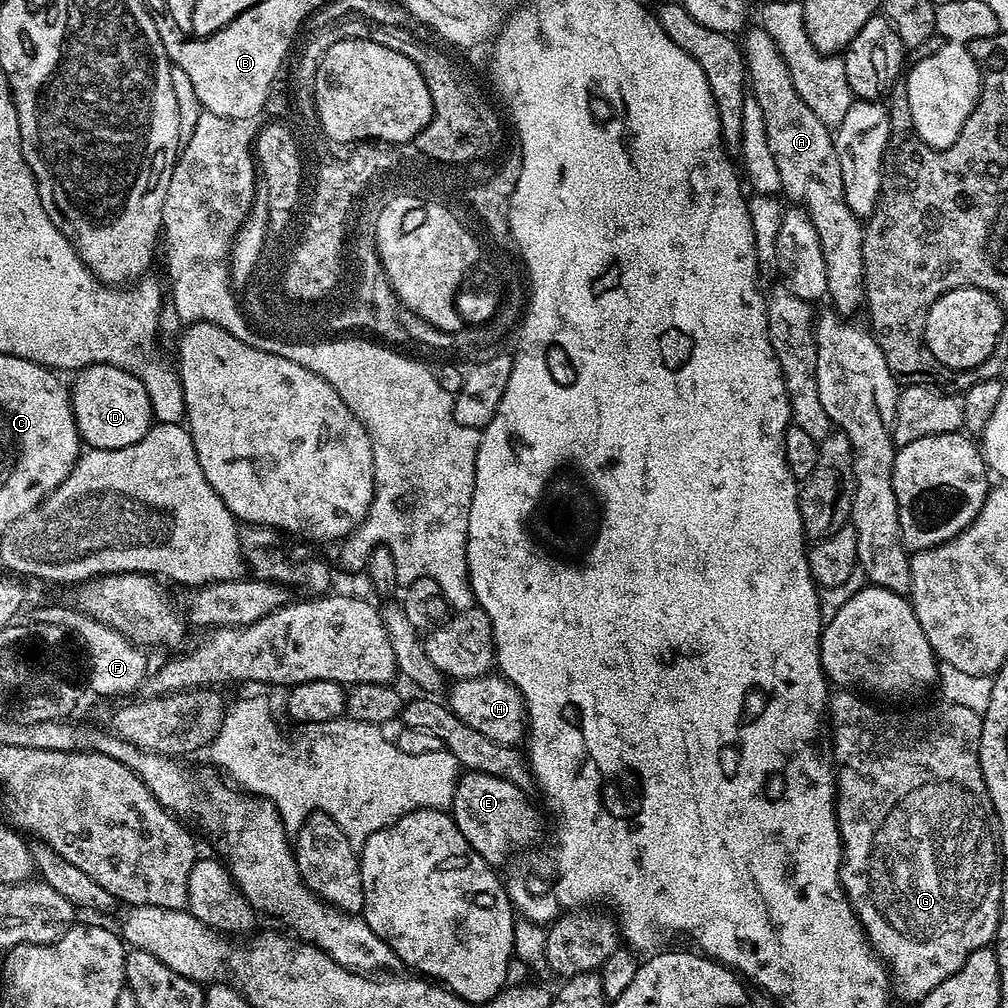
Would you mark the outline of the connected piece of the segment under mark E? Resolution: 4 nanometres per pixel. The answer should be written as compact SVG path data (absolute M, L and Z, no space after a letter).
M465 771L457 779L450 809L452 821L458 826L462 838L466 838L488 864L503 865L513 850L531 849L535 845L532 843L539 838L540 816L524 796L527 796L525 789L490 774Z

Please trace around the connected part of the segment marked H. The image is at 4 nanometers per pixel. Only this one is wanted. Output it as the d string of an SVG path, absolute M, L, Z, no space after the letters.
M499 674L472 677L469 680L456 680L446 696L446 703L452 712L466 726L474 726L486 738L513 746L519 745L526 736L526 709L520 691Z

